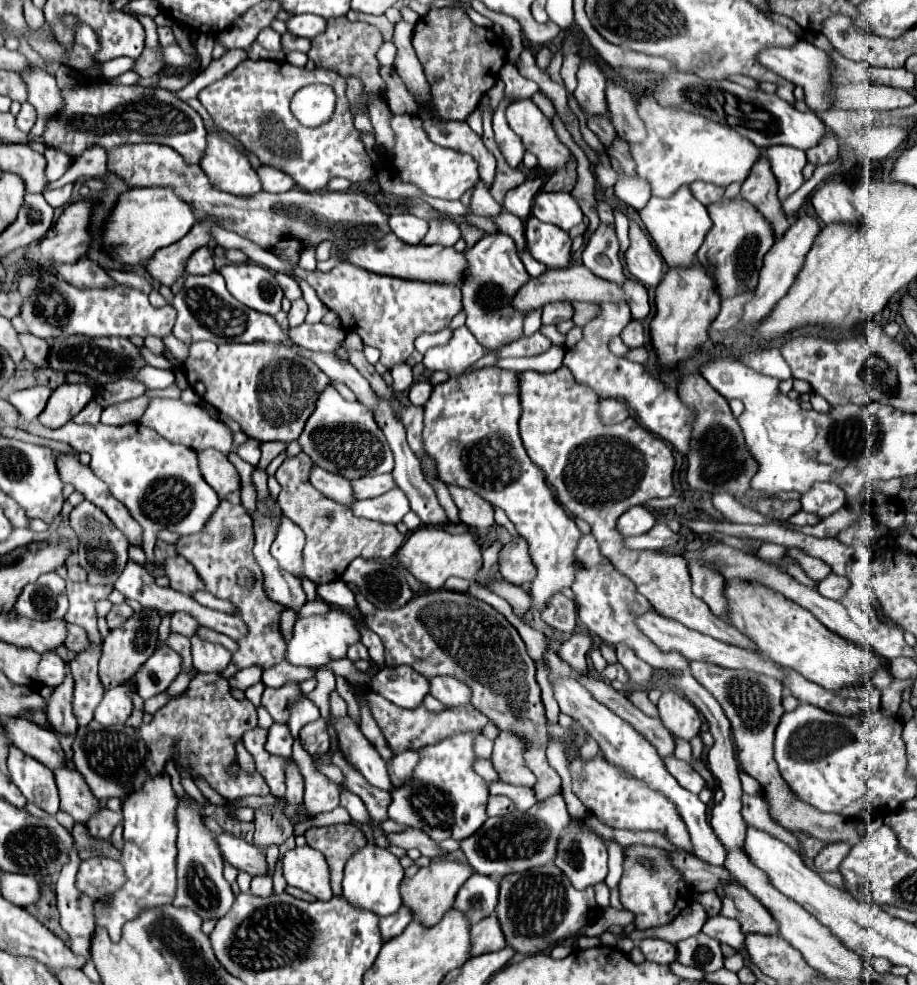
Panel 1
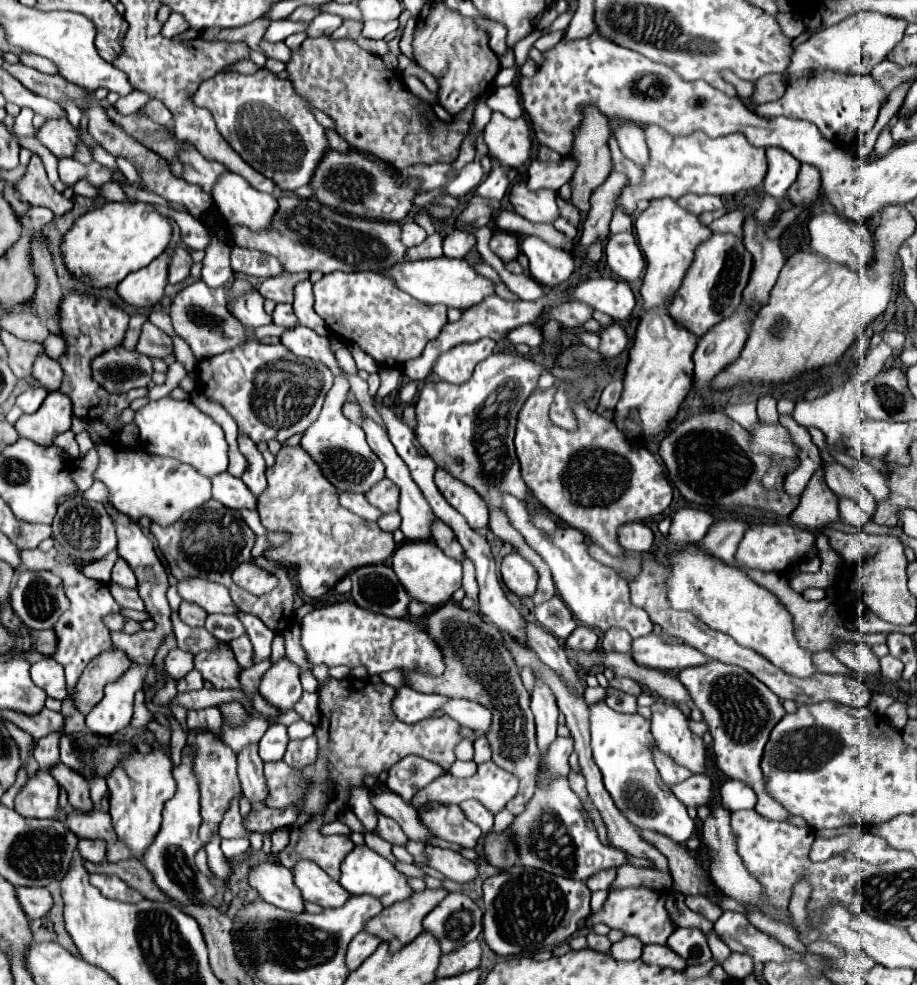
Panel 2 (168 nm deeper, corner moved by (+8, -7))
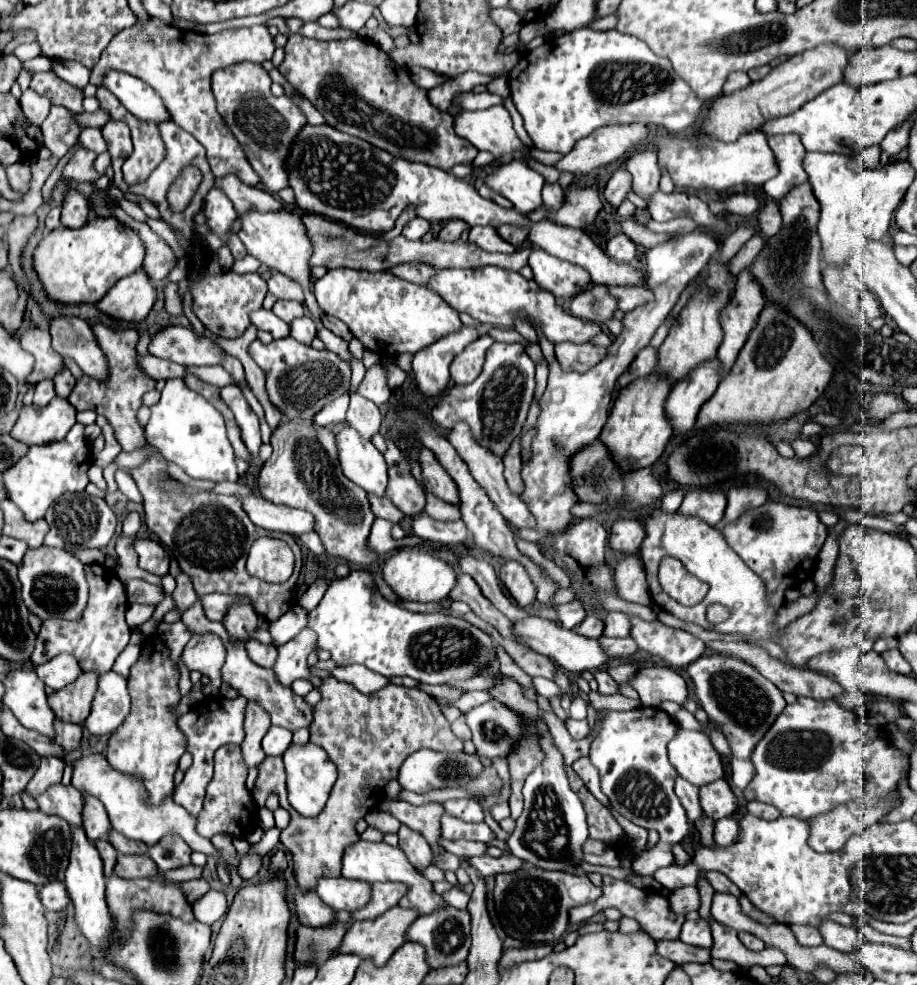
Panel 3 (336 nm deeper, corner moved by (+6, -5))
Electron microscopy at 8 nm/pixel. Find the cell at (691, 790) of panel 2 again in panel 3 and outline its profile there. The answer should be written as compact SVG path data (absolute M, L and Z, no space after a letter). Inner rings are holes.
M718 779L700 787L700 807L708 817L716 821L734 813L736 797L730 785L724 779Z

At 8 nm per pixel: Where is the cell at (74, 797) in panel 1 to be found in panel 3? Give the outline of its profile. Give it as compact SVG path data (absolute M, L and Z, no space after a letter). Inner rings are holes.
M110 831L108 833L108 841L110 845L118 851L118 853L126 853L126 855L134 855L134 853L146 853L146 843L142 841L134 841L134 839L128 839L124 837L122 833L118 831Z

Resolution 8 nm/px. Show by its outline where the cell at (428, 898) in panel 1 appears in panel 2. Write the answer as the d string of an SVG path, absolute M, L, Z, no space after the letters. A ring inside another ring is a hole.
M444 889L414 893L402 903L386 907L382 913L366 921L366 933L376 935L380 941L388 941L390 951L398 951L422 933L422 919L446 897Z

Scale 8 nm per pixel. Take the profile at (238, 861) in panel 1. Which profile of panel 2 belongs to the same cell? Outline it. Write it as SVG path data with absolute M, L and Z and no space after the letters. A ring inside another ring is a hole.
M274 863L256 865L250 871L250 885L264 901L290 913L304 913L304 899L294 885L290 869Z

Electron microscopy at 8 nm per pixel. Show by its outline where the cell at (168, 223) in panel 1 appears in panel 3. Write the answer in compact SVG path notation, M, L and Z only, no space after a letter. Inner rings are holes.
M90 217L86 225L78 227L78 229L70 229L70 227L58 227L54 229L50 235L46 235L40 245L36 247L34 253L34 269L40 275L40 281L46 287L46 293L62 303L96 303L100 301L114 285L118 279L132 275L132 271L138 271L144 263L144 243L138 237L138 233L134 229L130 229L128 225L120 223L116 217Z

